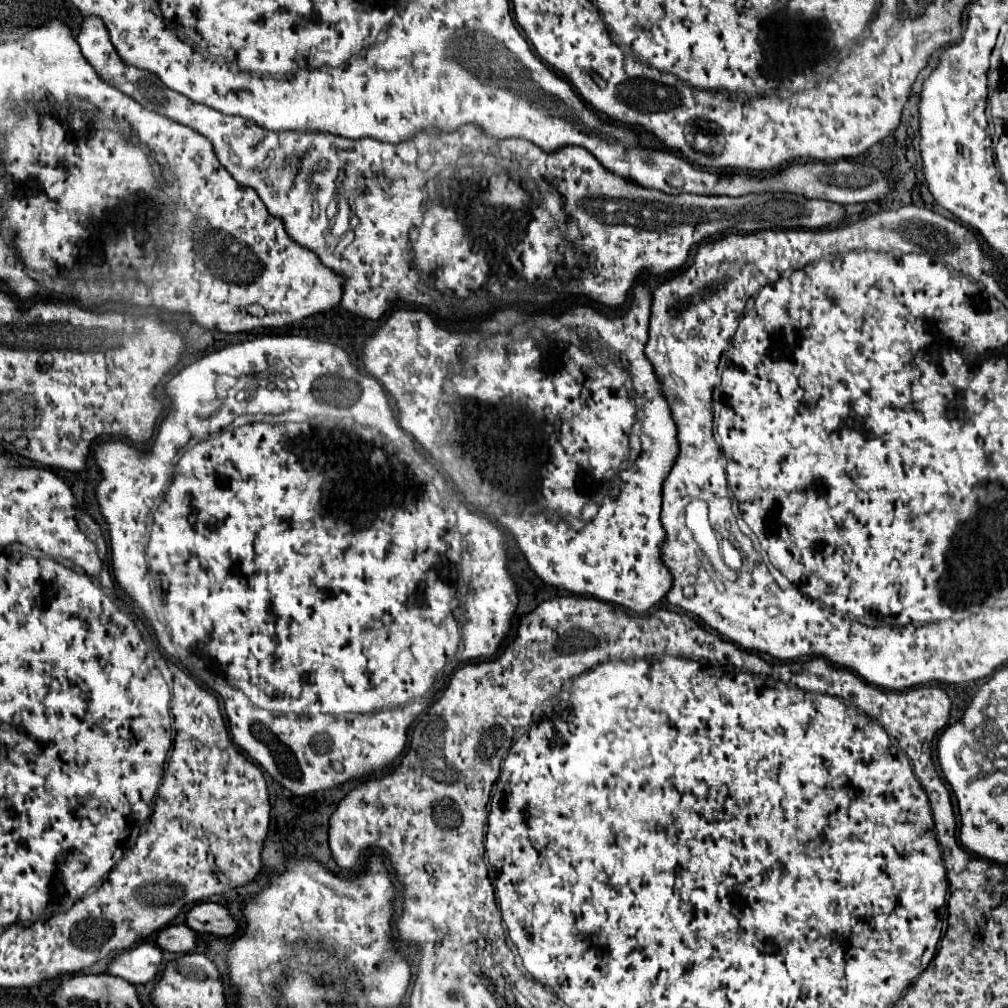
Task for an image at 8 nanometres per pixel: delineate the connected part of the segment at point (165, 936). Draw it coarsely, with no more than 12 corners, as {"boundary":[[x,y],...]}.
{"boundary":[[186,924],[168,926],[156,944],[168,952],[190,954],[198,934]]}

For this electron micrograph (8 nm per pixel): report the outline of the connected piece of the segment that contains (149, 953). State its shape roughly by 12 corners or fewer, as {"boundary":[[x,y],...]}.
{"boundary":[[140,944],[114,958],[108,974],[130,984],[156,980],[162,950]]}

